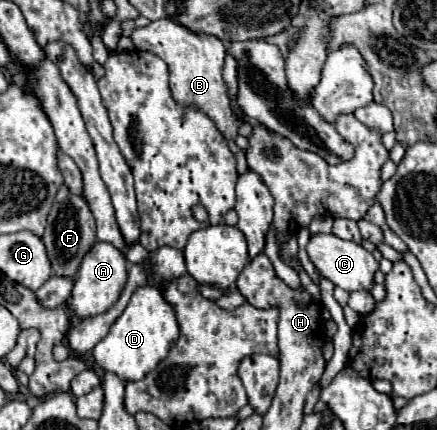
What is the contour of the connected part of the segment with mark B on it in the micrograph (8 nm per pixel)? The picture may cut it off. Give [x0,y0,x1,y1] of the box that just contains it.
[130,18,244,140]

